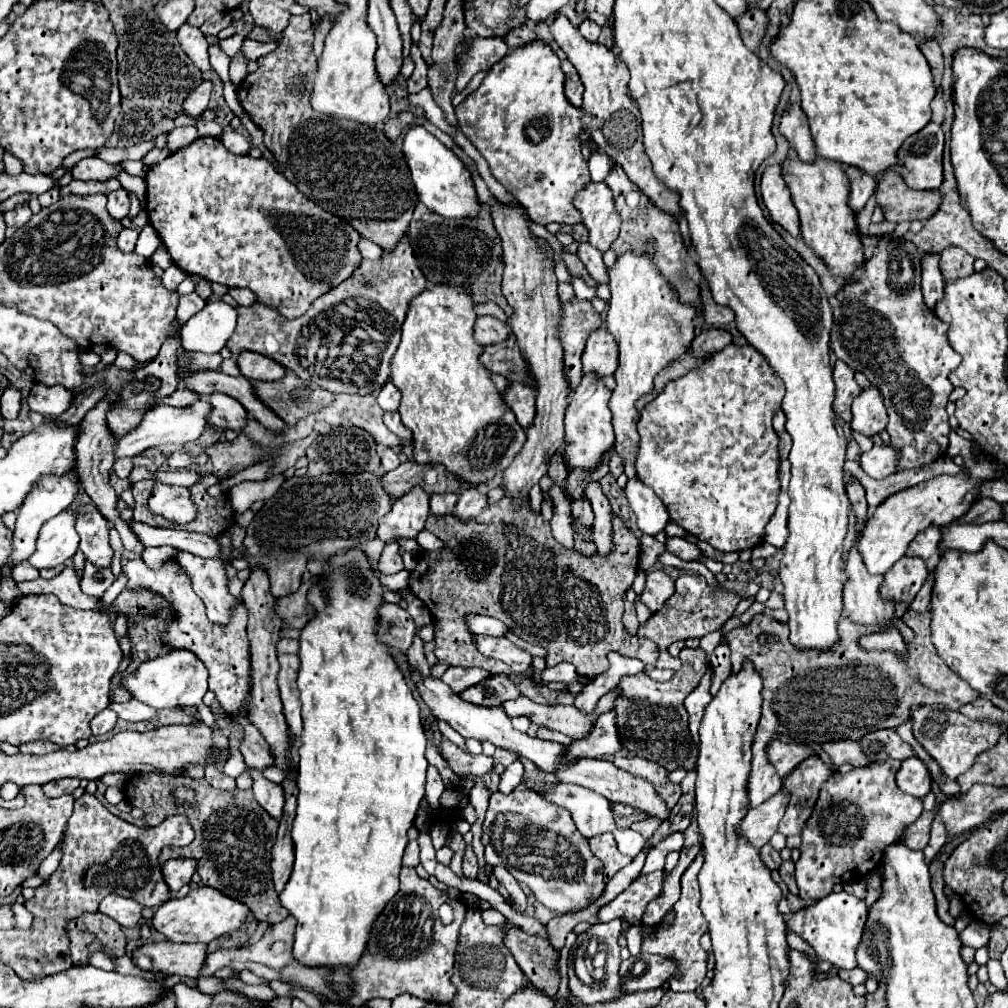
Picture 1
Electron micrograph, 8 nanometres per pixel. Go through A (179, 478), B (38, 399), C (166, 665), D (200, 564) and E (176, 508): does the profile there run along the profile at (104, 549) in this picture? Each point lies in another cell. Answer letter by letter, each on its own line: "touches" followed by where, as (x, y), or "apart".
A: apart
B: apart
C: apart
D: apart
E: apart

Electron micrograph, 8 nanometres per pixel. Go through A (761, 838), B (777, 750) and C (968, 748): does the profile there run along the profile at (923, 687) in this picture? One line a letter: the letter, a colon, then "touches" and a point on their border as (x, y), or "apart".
A: touches (768, 799)
B: touches (770, 761)
C: touches (921, 704)

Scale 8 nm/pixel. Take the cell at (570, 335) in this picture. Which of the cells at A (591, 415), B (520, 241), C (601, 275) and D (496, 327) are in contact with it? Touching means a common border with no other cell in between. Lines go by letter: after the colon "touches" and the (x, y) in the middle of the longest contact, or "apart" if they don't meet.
A: touches (578, 385)
B: touches (561, 350)
C: apart
D: apart

